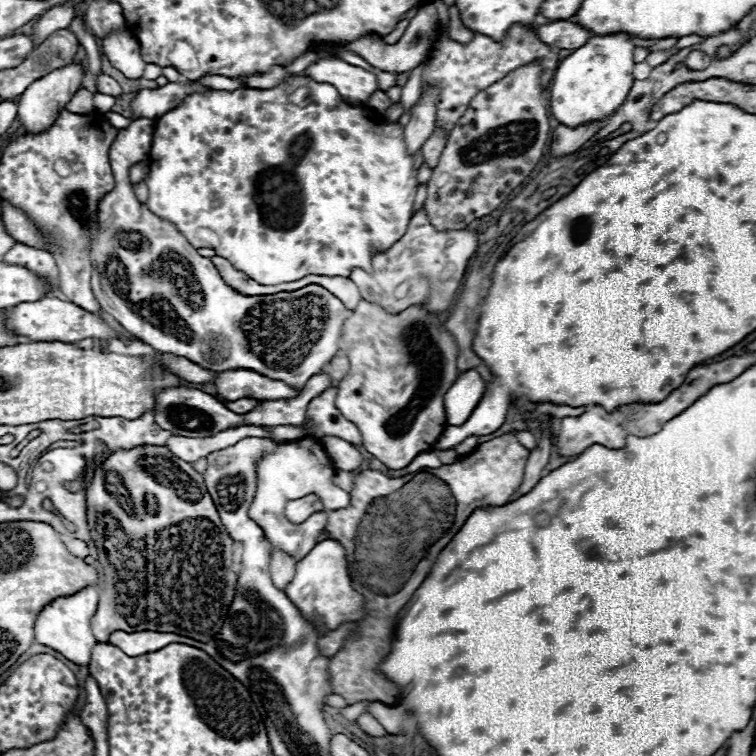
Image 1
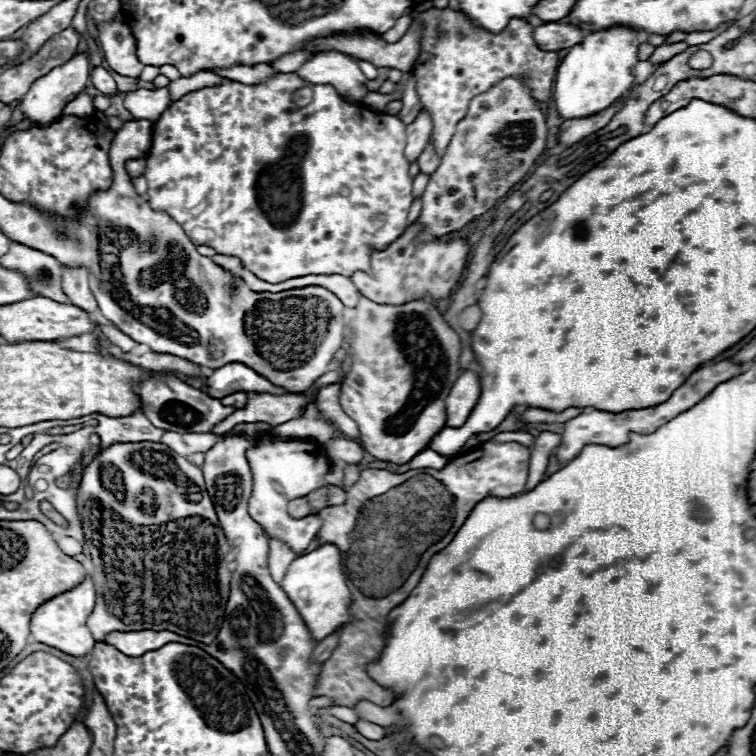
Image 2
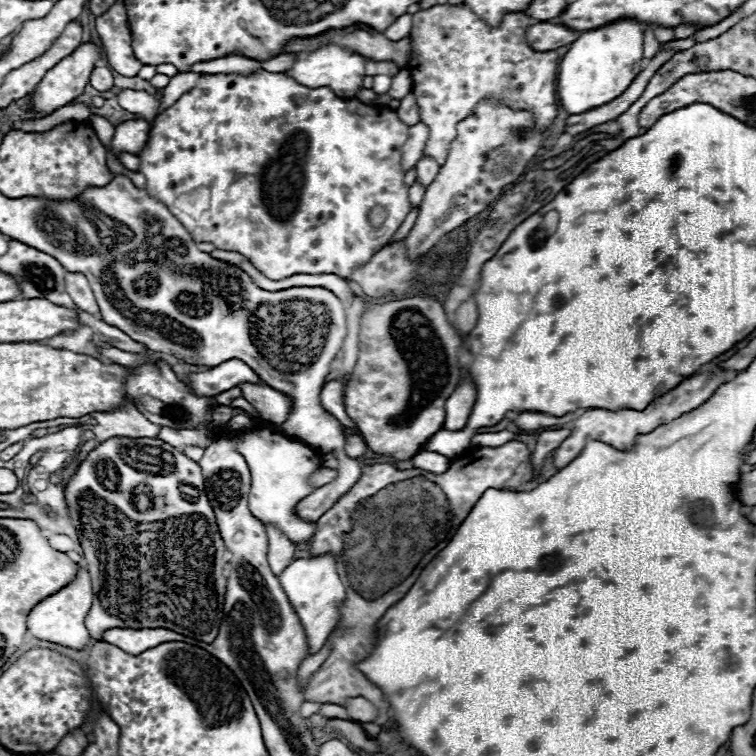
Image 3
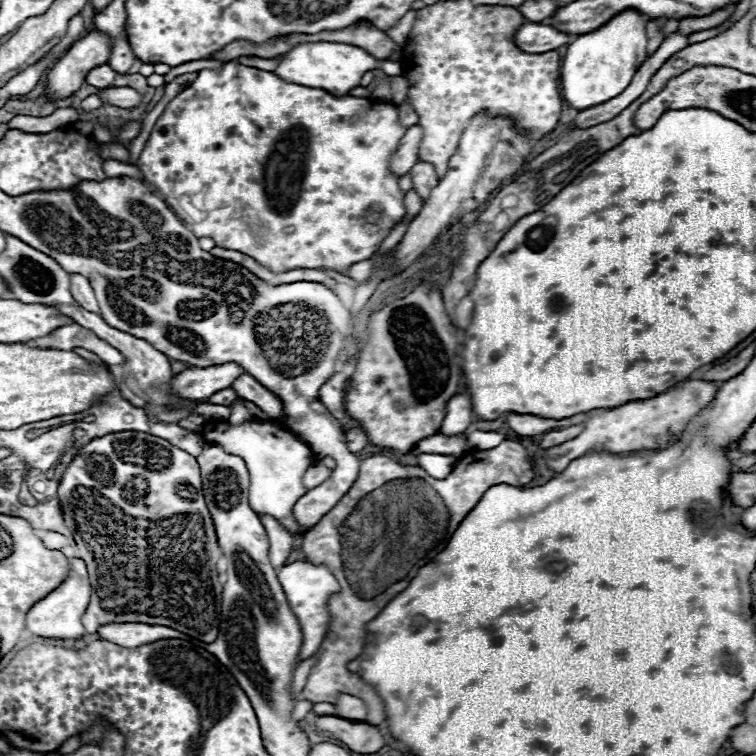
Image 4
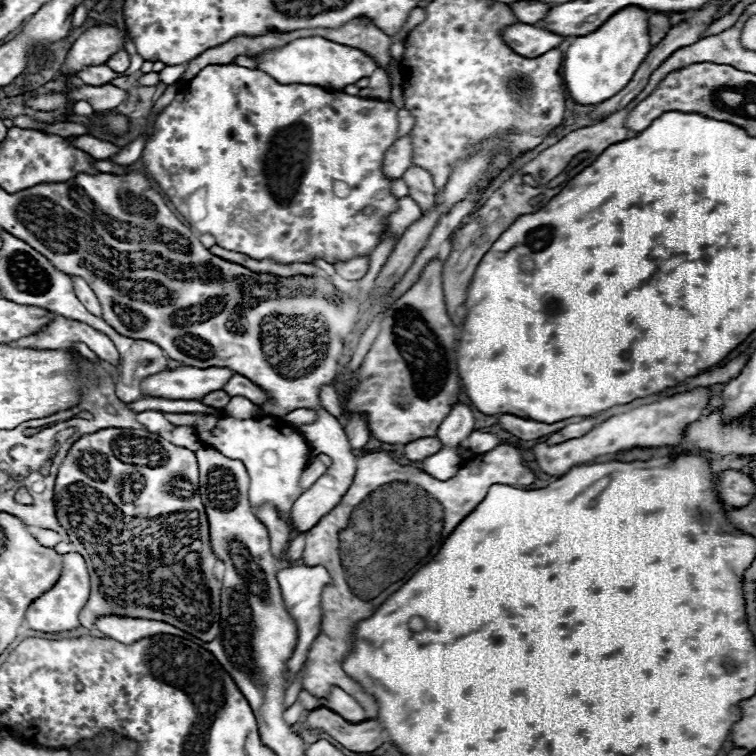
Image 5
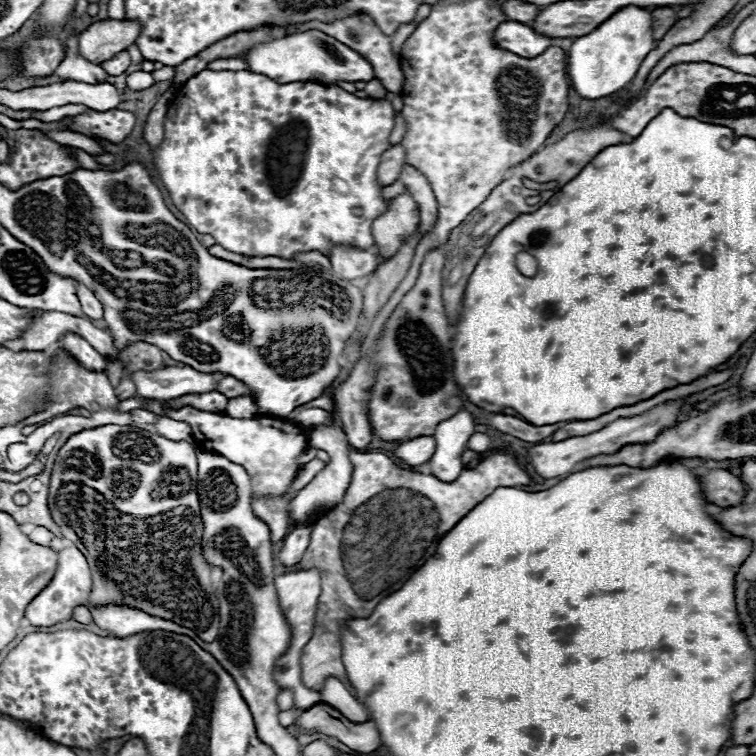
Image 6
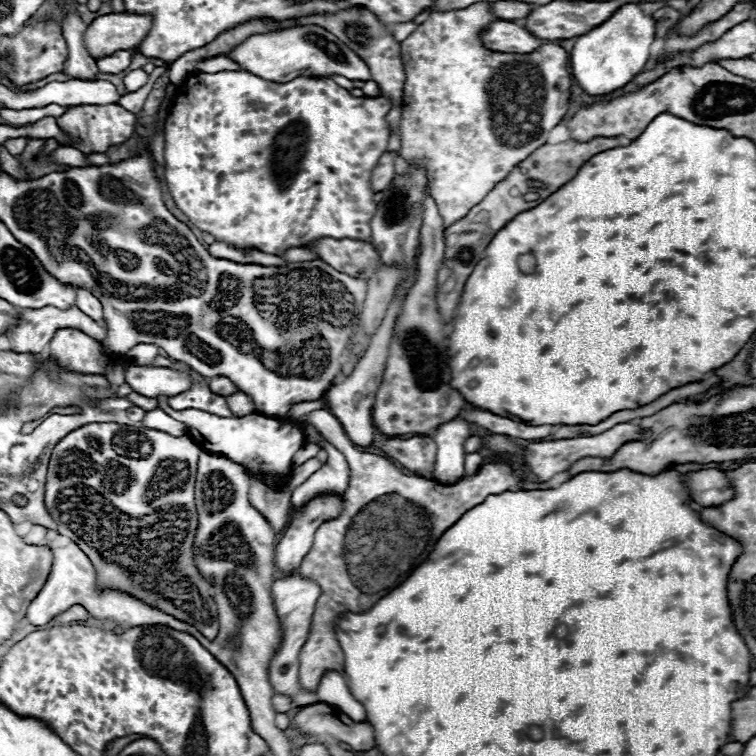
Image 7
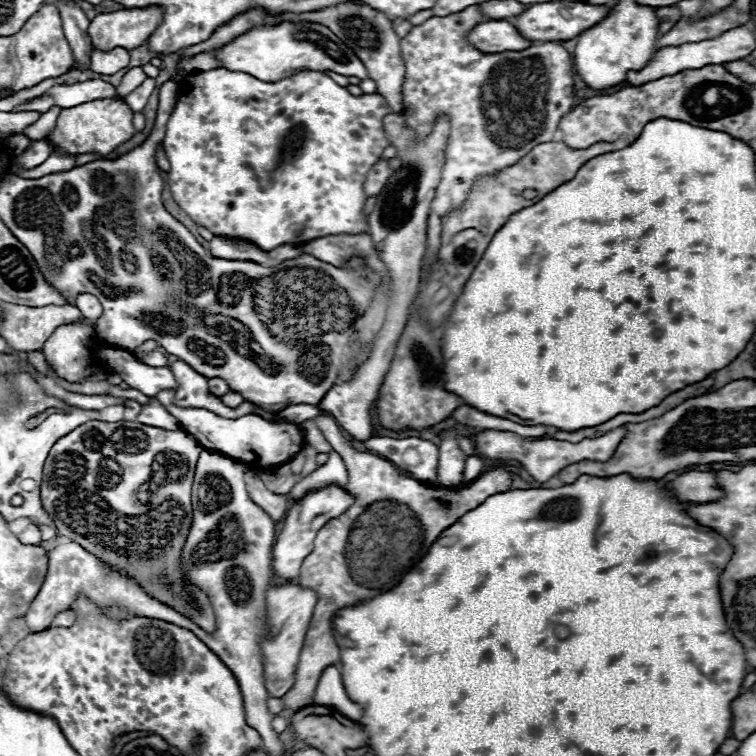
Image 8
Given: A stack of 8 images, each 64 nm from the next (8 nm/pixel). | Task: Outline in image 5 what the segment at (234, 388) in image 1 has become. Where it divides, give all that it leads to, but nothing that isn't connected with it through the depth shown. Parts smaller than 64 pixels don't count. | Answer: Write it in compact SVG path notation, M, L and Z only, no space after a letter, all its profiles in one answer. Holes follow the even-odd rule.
M182 366L148 376L142 382L142 392L168 400L198 400L198 396L206 396L206 392L222 390L230 376L234 376L234 370L230 368L202 370L194 366Z

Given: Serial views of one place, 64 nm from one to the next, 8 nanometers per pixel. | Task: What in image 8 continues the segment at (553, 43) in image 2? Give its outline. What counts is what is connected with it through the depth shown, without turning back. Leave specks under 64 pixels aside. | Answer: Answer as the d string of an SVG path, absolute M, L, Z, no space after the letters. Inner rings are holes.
M488 20L478 24L470 32L470 42L482 52L522 52L534 44L506 20Z

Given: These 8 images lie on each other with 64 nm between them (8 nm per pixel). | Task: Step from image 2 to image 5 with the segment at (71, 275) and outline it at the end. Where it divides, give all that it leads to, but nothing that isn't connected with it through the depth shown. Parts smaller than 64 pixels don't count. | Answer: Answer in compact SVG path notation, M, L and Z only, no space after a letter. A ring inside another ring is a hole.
M74 276L72 280L74 280L74 292L76 292L78 300L86 306L86 310L88 310L90 314L94 314L94 316L102 316L100 304L98 304L98 300L96 300L92 288L86 284L86 280L82 280L80 276Z

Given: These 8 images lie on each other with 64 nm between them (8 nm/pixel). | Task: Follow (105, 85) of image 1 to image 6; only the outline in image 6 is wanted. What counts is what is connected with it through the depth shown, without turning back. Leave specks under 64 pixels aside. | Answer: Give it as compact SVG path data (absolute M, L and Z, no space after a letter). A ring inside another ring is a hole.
M78 36L68 38L66 58L54 70L54 74L60 76L60 78L70 78L70 80L76 80L76 82L86 82L86 84L106 82L106 78L110 76L102 66L92 64L92 62L84 60L82 56L78 56Z

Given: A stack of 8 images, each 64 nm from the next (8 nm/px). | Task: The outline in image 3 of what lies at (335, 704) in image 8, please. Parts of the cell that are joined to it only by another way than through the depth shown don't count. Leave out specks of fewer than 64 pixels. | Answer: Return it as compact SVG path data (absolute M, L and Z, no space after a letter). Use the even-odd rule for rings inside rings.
M352 698L348 700L348 704L344 706L350 714L352 720L358 720L358 722L374 722L378 718L378 710L366 700L366 698Z

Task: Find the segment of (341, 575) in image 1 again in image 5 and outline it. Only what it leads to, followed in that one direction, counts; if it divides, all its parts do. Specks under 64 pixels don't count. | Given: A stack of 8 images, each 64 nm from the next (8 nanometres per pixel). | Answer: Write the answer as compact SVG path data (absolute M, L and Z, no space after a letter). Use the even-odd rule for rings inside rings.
M294 564L288 566L284 570L278 572L278 582L280 582L280 590L284 596L284 604L288 608L288 612L292 614L292 618L296 620L298 626L298 644L296 650L292 654L292 658L286 662L288 672L286 678L292 682L292 678L296 676L296 672L302 668L302 664L306 662L306 656L310 652L310 644L314 644L314 640L318 638L320 632L320 622L322 622L322 608L320 608L320 598L322 598L322 590L326 584L330 584L330 574L324 566L304 566L304 564Z

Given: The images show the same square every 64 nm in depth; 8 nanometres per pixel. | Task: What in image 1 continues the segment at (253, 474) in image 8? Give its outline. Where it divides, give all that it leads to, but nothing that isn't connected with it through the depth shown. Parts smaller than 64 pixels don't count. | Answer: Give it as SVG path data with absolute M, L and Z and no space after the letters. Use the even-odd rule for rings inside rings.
M272 550L270 572L272 572L274 586L286 590L286 584L290 584L290 580L294 578L294 560L280 550Z

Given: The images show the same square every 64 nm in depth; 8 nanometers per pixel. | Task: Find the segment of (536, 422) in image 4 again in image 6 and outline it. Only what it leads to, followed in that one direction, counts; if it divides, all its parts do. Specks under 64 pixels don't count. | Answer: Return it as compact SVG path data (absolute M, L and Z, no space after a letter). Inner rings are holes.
M496 414L488 420L488 426L500 430L500 432L506 432L510 436L516 436L520 440L526 440L526 442L540 442L548 436L552 436L558 428L562 428L562 422L556 422L556 424L546 424L546 426L536 426L536 424L530 424L526 420L520 420L520 418L514 418L514 416L504 416L504 414Z

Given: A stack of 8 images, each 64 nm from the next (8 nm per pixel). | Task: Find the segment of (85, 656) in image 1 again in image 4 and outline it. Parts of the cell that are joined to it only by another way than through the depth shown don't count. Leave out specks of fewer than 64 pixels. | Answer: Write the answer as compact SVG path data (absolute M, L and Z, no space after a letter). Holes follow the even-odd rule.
M70 558L68 578L46 598L38 600L26 614L26 626L32 634L42 638L60 638L60 640L80 640L80 618L90 602L90 582L86 564L78 558Z

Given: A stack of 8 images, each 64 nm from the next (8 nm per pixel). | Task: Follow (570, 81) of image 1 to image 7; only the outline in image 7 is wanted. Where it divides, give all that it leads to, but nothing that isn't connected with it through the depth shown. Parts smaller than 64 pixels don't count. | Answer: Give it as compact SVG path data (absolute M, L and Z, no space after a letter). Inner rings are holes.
M624 4L606 22L582 34L570 52L572 74L578 86L590 96L602 96L632 82L650 58L650 44L656 32L654 24L654 18L644 14L638 4Z

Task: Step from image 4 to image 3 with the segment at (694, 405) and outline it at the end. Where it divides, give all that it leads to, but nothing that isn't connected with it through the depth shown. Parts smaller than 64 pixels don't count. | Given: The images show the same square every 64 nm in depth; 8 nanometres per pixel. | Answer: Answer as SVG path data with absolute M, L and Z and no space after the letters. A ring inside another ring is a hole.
M712 368L708 372L702 372L702 374L694 374L690 378L686 378L680 386L676 386L672 392L668 392L666 396L654 400L648 408L644 410L618 410L618 412L612 412L612 410L602 410L602 408L594 408L594 410L586 410L578 420L572 422L572 428L570 428L570 436L554 450L554 466L556 468L564 468L566 464L570 464L570 460L574 460L582 448L586 446L588 440L600 440L604 444L610 444L618 450L624 450L624 448L630 448L634 444L634 438L638 434L648 434L652 432L656 426L662 426L662 424L668 424L676 418L680 418L682 414L686 412L692 412L696 410L698 406L702 406L714 392L720 384L732 380L738 372L728 372L728 370L722 370L722 368Z

